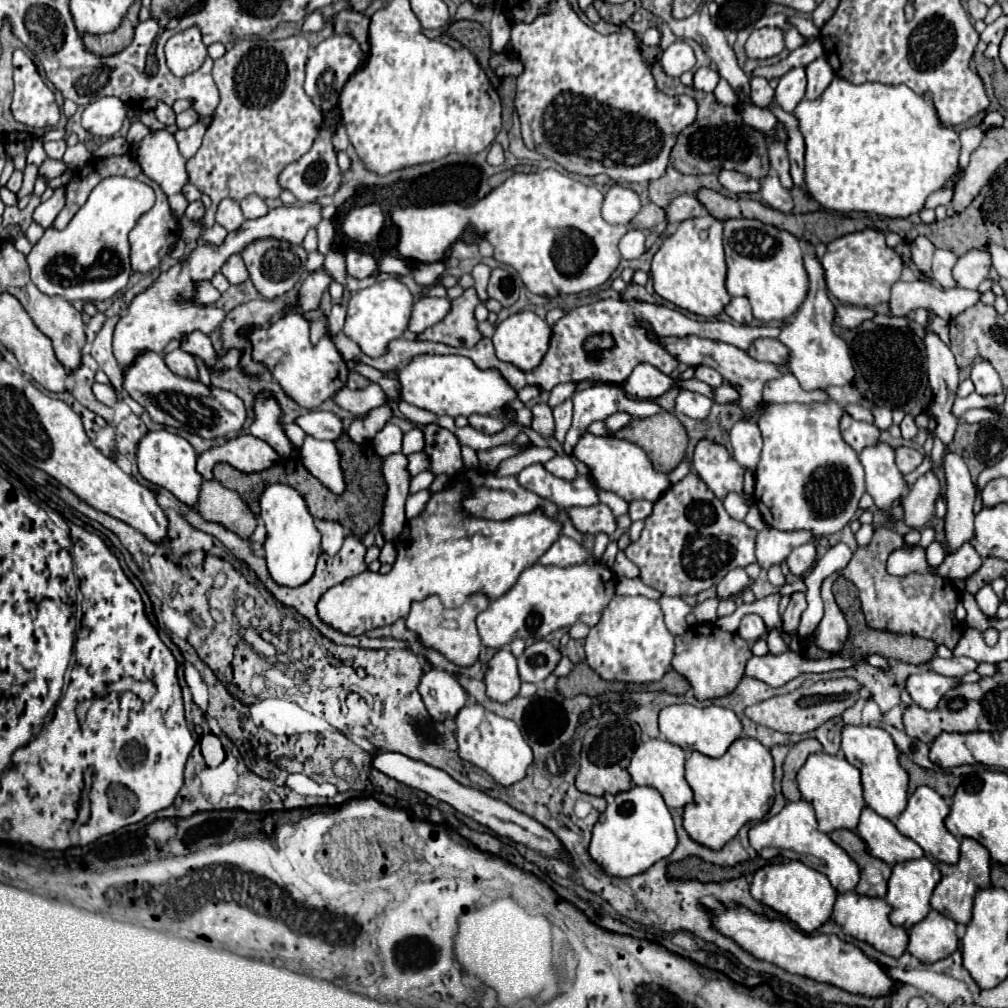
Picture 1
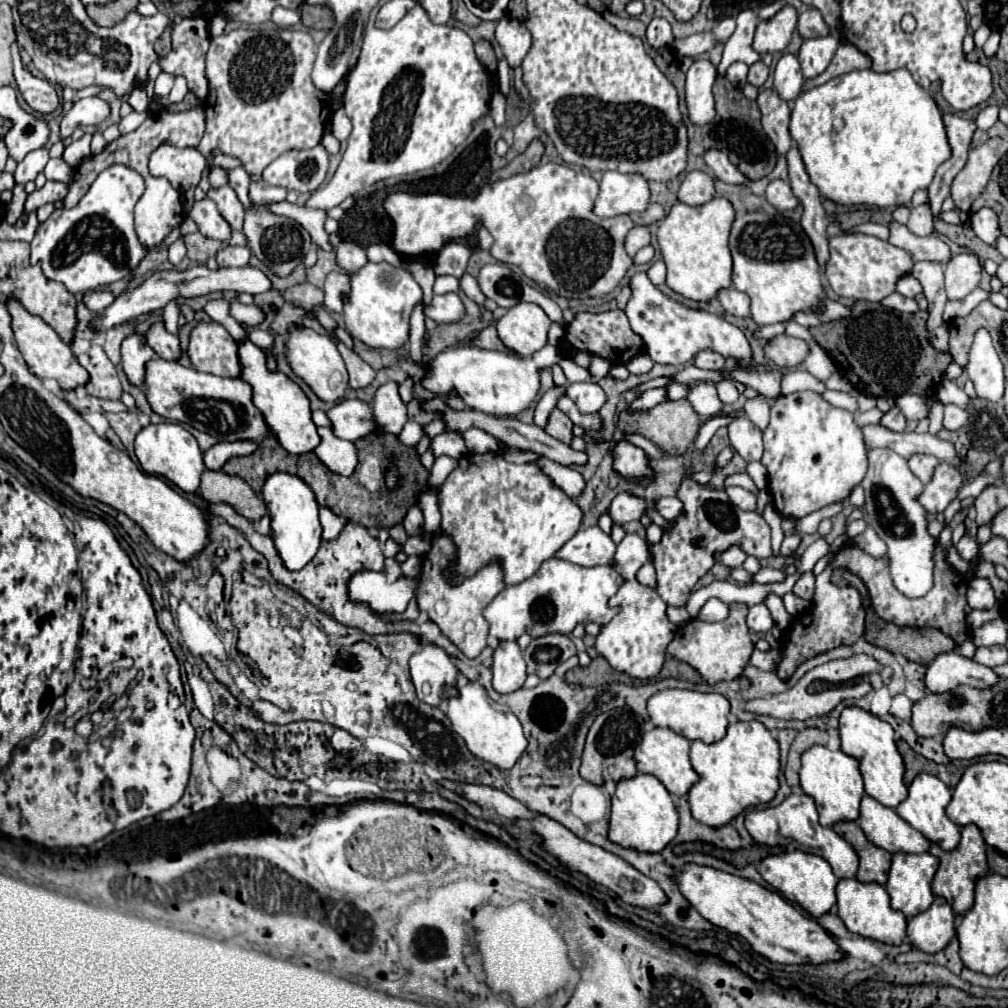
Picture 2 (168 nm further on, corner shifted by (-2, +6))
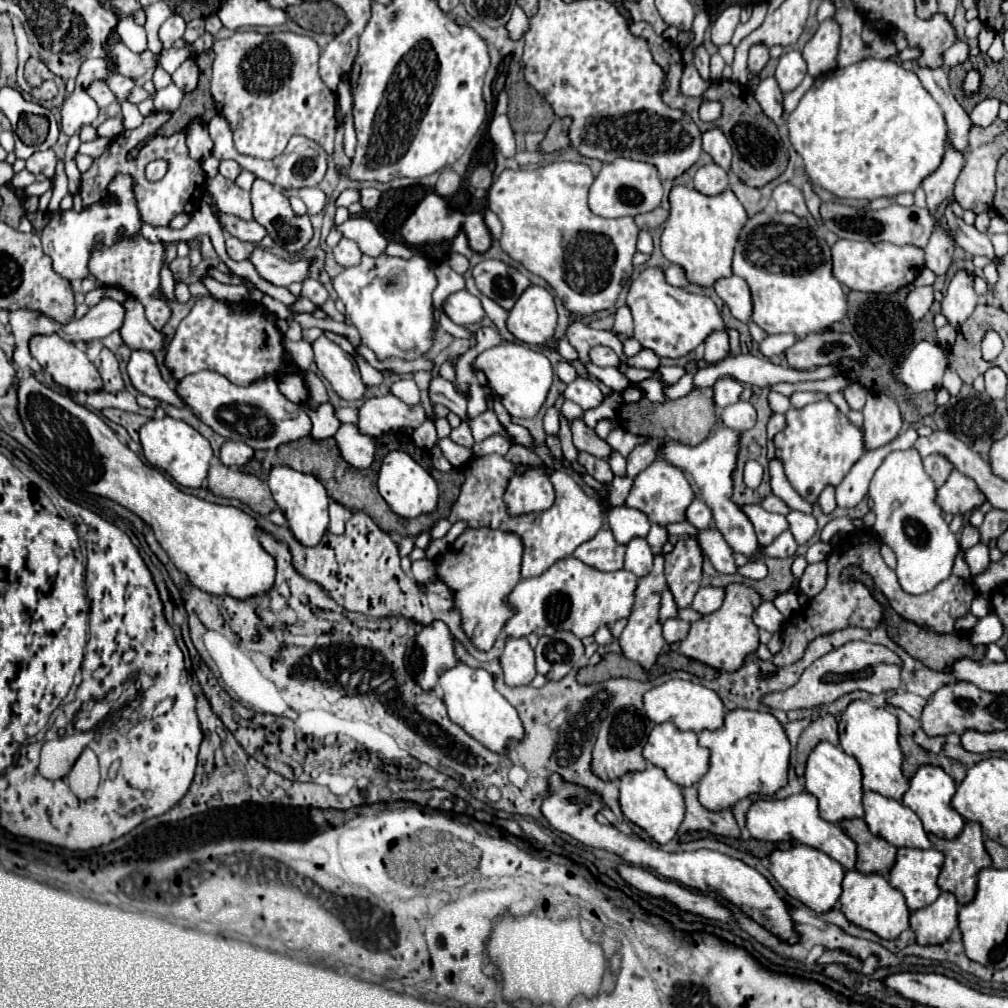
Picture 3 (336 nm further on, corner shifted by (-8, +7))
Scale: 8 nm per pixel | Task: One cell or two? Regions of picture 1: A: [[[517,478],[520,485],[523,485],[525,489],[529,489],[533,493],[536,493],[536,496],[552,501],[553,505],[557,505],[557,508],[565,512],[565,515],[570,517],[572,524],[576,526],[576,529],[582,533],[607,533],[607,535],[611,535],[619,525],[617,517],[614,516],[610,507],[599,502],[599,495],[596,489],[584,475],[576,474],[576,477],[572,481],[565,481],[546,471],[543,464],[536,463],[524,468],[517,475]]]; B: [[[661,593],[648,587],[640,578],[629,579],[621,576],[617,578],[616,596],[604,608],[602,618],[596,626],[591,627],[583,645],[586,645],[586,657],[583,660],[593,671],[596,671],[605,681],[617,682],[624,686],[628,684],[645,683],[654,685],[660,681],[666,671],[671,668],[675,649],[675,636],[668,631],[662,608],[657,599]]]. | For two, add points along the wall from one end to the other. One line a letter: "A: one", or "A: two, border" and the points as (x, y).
A: two, border (598, 502), (587, 506), (570, 507), (565, 512)
B: two, border (616, 594), (642, 595), (656, 600)

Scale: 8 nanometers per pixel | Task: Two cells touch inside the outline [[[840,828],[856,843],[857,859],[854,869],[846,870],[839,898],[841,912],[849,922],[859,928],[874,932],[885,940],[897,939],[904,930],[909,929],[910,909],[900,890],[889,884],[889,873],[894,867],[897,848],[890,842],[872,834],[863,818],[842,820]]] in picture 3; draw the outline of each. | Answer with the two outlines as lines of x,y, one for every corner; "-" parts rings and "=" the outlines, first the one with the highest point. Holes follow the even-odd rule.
863,818
842,820
839,826
856,843
854,869
863,874
877,873
888,878
896,862
897,848
884,838
872,834
=
855,869
846,870
839,903
842,906
841,912
849,922
853,922
859,928
870,930
885,940
897,939
904,930
909,929
911,913
906,906
905,898
882,874
863,874

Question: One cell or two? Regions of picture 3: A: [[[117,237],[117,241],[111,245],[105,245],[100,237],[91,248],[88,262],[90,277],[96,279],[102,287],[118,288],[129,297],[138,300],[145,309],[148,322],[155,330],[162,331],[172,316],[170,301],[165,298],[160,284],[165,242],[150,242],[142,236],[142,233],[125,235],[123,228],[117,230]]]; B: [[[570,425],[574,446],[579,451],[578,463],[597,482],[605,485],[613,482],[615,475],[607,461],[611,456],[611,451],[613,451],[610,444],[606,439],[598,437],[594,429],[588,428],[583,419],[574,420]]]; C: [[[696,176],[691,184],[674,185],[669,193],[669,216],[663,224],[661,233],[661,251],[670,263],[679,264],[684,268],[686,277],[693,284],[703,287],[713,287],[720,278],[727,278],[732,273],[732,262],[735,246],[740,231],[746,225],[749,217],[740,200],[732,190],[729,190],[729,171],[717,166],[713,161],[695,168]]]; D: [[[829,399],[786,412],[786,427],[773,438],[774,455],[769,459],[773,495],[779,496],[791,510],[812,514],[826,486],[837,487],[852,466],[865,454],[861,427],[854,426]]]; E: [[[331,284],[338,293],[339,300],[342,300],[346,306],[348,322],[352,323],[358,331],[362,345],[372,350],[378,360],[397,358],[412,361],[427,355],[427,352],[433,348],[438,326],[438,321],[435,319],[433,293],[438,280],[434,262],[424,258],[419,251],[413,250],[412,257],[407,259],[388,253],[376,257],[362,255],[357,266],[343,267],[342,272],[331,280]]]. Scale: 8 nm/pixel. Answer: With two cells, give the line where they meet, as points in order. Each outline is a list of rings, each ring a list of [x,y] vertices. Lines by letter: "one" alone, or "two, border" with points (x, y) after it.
A: one
B: two, border (579, 451), (591, 453), (606, 461)
C: two, border (691, 183), (701, 193), (707, 195), (714, 195), (726, 188), (728, 189)
D: two, border (774, 455), (780, 459), (784, 476), (789, 484), (813, 505)
E: one

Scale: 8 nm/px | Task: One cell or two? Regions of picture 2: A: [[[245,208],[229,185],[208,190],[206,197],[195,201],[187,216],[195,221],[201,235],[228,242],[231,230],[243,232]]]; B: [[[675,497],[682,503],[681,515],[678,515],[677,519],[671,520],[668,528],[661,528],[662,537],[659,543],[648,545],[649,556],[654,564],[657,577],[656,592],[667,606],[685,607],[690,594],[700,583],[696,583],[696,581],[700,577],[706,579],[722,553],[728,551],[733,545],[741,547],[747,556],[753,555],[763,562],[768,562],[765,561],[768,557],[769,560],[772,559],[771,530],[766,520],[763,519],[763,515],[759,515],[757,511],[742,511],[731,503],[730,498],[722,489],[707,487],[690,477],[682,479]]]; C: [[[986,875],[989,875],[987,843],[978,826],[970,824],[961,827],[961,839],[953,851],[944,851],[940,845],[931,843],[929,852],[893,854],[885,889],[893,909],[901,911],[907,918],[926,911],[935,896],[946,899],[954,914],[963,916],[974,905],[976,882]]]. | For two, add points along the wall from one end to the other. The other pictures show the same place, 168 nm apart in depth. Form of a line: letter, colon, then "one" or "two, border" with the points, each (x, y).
A: two, border (207, 195), (218, 212), (231, 229)
B: one
C: two, border (929, 852), (938, 860), (930, 886), (931, 893), (934, 896)

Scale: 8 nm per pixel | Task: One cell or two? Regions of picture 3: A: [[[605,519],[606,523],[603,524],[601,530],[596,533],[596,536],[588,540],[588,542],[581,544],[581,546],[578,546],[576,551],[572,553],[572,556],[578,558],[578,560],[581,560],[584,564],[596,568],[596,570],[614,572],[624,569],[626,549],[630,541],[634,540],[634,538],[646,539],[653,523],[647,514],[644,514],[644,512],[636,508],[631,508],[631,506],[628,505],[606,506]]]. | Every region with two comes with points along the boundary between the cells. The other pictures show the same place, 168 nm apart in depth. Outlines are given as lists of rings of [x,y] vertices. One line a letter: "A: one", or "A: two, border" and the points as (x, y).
A: two, border (606, 522), (613, 537), (626, 545)

